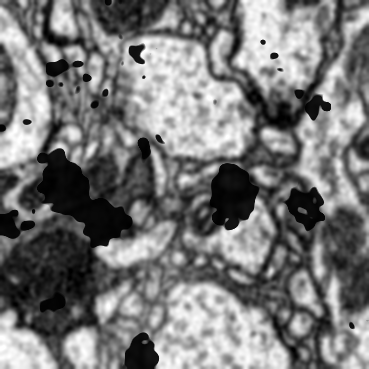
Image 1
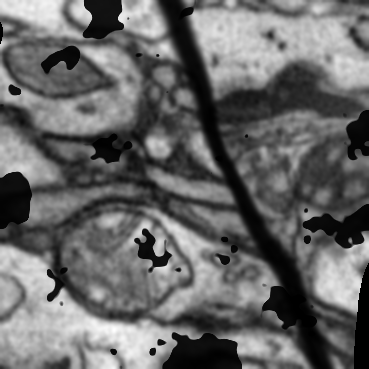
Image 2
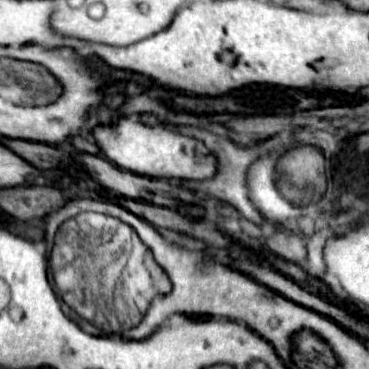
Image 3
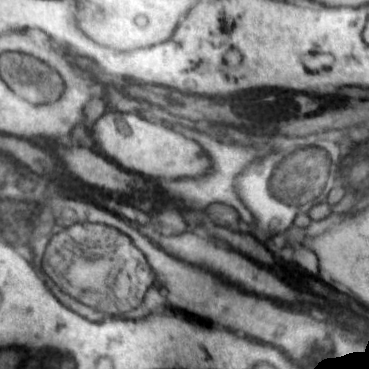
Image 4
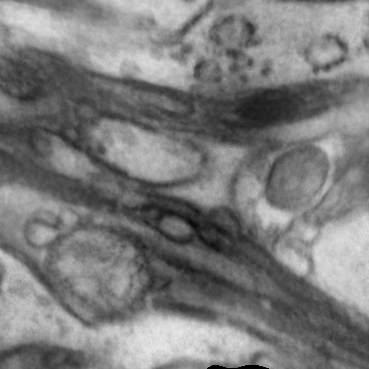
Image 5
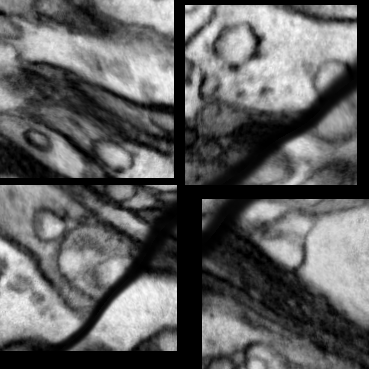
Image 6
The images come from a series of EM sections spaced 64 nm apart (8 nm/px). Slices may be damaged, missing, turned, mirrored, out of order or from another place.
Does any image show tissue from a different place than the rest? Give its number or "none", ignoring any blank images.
1

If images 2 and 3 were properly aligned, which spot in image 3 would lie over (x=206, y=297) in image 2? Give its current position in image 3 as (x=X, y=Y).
(x=187, y=308)

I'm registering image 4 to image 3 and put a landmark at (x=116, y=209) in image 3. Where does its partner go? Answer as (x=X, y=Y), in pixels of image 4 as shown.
(x=115, y=216)

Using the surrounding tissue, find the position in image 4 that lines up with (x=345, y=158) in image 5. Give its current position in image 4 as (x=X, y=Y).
(x=348, y=156)

